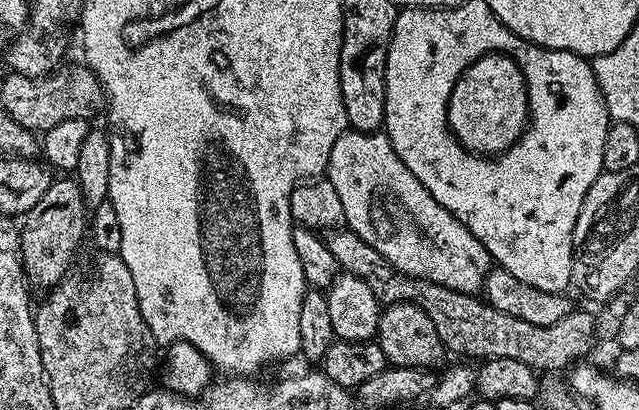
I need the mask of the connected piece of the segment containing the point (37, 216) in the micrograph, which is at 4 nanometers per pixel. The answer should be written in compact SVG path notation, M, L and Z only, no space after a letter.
M60 177L52 182L50 189L42 193L42 201L34 205L27 215L23 216L20 227L20 261L24 265L24 273L29 284L51 289L57 283L61 283L69 274L68 266L72 263L72 258L76 255L76 250L80 247L80 242L85 242L86 232L90 227L90 208L84 203L84 194L75 178Z

